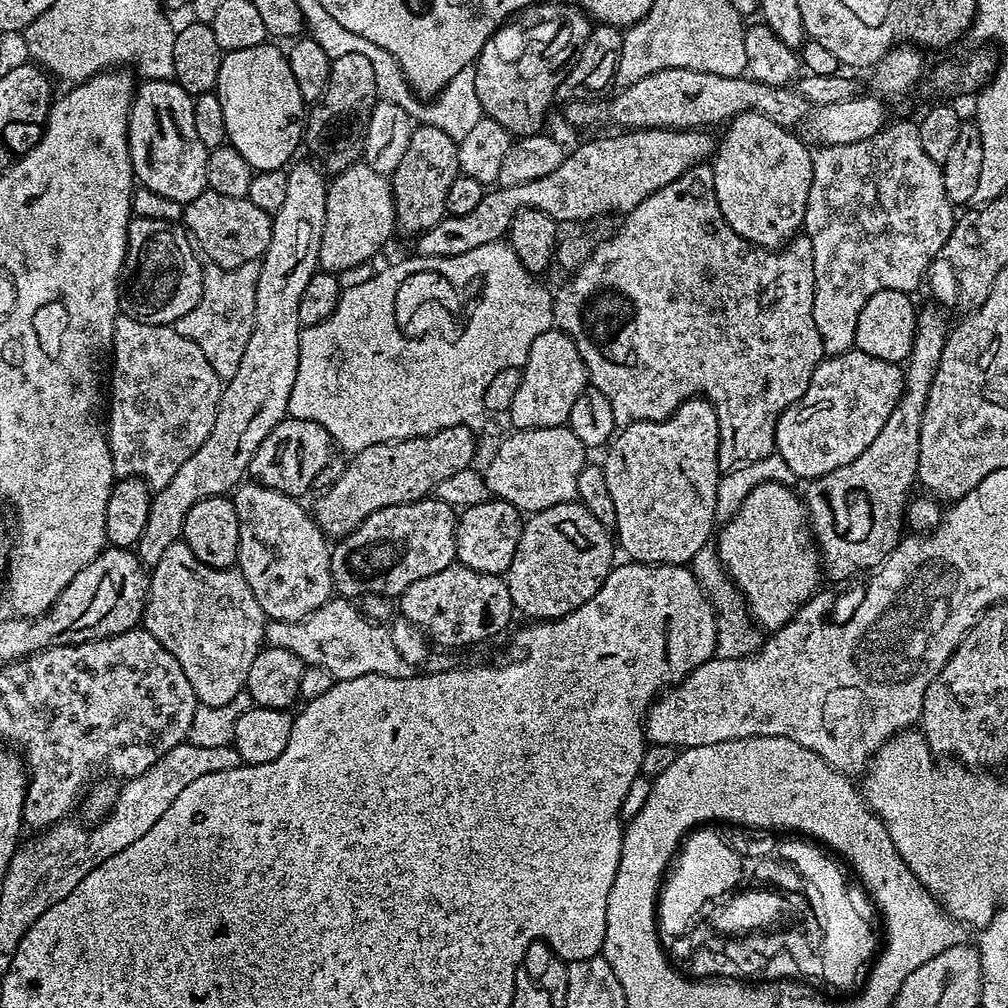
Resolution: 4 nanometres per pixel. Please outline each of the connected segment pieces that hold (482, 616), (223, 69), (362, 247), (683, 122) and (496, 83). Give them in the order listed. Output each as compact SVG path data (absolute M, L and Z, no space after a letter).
M459 562L414 582L398 597L398 604L399 615L405 621L420 628L433 645L441 644L444 648L480 644L498 635L514 617L507 579L503 575L475 572Z
M275 43L224 52L214 89L226 117L227 143L236 148L256 172L283 169L293 159L296 147L299 144L301 147L306 132L306 102L298 90L298 82L294 82L285 49L272 44Z
M363 162L352 164L344 172L335 173L328 186L326 226L322 226L319 267L333 274L345 274L351 268L372 260L384 243L397 231L396 207L389 177L370 170Z
M671 68L646 74L638 82L621 87L608 104L608 116L624 130L638 128L671 128L673 130L704 130L707 124L720 124L744 112L757 112L778 126L795 129L807 118L810 103L791 87L775 88L742 76L723 76L702 70Z
M533 2L523 12L519 13L515 18L509 19L508 23L502 25L495 34L486 42L486 46L482 46L479 56L476 58L476 74L474 76L474 86L478 89L478 100L482 102L482 110L487 119L498 122L498 126L502 126L514 138L522 136L539 136L545 131L544 115L548 112L548 103L553 103L556 87L564 80L564 73L571 65L572 61L576 59L579 51L583 48L586 38L591 34L594 27L593 21L585 14L581 8L576 8L571 2L564 2L564 4L540 4L540 2Z

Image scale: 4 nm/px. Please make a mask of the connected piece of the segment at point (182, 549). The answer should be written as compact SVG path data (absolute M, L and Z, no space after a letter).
M183 542L170 546L170 550L166 550L166 554L162 554L162 558L151 569L148 581L148 605L144 608L142 626L147 632L154 634L154 638L158 638L158 642L162 642L162 646L166 646L166 650L170 650L170 654L174 654L174 658L178 658L178 666L182 666L186 678L190 678L190 686L194 686L197 701L206 706L226 706L245 691L250 666L254 666L254 658L258 658L260 649L266 644L266 617L262 606L258 606L258 598L254 598L254 590L250 590L243 574L232 568L206 566L206 562L194 558L194 550L190 550L190 546Z

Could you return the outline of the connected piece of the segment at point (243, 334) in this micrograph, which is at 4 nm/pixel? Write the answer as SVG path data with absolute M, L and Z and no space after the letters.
M251 260L237 268L220 268L217 264L209 263L204 270L202 298L198 306L175 322L174 326L182 338L198 342L202 354L206 354L206 362L214 366L221 381L234 378L242 366L242 356L246 354L246 344L250 342L254 330L259 273L260 260Z

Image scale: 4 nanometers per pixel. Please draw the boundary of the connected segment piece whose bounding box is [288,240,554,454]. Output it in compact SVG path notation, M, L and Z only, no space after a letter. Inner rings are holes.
M495 240L495 241L494 241L494 242L490 242L490 243L489 243L489 244L487 244L487 245L486 245L486 246L477 246L477 247L475 247L475 249L474 249L474 250L466 250L466 252L465 252L465 253L464 253L464 254L454 254L454 255L453 255L453 256L447 256L447 257L446 257L446 258L430 258L430 257L429 257L429 256L417 256L417 255L415 255L415 254L412 254L412 255L409 255L409 256L410 256L410 258L409 258L409 259L408 259L408 260L400 260L400 261L398 261L398 262L397 262L397 264L392 264L392 265L390 265L390 266L389 266L389 268L384 268L384 269L382 269L382 270L381 270L381 272L376 272L376 273L374 273L374 274L373 274L373 276L368 276L368 277L366 277L366 278L365 278L365 280L360 280L360 281L358 281L358 282L357 282L357 284L352 284L352 285L350 285L350 286L349 286L349 288L348 288L348 285L347 285L347 287L345 287L345 288L344 288L344 289L343 289L343 291L341 291L341 293L340 293L340 301L339 301L339 302L338 302L338 306L337 306L337 307L336 307L336 309L335 309L335 310L334 310L334 314L330 314L330 318L326 318L326 319L325 319L325 320L323 320L323 321L322 321L322 322L318 322L318 323L317 323L317 324L315 324L315 325L314 325L314 326L310 326L310 327L309 327L309 328L305 328L305 327L301 327L301 330L300 330L300 357L299 357L299 358L298 358L298 374L297 374L297 375L296 375L296 377L295 377L295 378L294 378L294 390L290 390L290 402L289 402L289 403L288 403L288 416L289 416L289 417L291 417L291 419L293 419L293 420L309 420L309 421L310 421L310 422L318 422L318 426L322 426L322 427L323 427L323 428L324 428L324 429L325 429L325 430L327 430L327 432L328 432L328 435L329 435L329 436L331 436L331 437L332 437L332 439L333 439L333 441L335 441L335 443L336 443L336 444L337 444L337 445L339 445L339 447L340 447L340 444L341 444L341 446L342 446L342 447L344 447L344 448L345 448L345 450L346 450L346 451L348 451L348 454L355 454L355 453L358 453L358 452L361 452L361 451L362 451L362 450L366 450L366 449L367 449L367 448L369 448L369 447L370 447L370 446L374 446L374 445L375 445L375 444L382 444L382 443L384 443L384 441L385 441L385 440L409 440L409 439L410 439L410 438L411 438L411 437L412 437L412 436L419 436L419 435L421 435L421 434L424 434L424 433L427 433L427 432L428 432L428 431L429 431L429 428L430 428L430 426L435 426L435 427L436 427L436 428L437 428L437 429L441 429L441 428L446 428L446 427L449 427L449 426L451 426L451 425L453 425L453 424L468 424L468 423L469 423L469 420L470 420L470 418L468 418L468 416L472 416L472 415L474 415L474 414L475 414L475 412L476 412L476 411L478 411L478 412L480 412L480 411L481 411L481 408L482 408L482 407L481 407L481 404L482 404L482 402L483 402L483 394L484 394L484 393L486 393L486 388L487 388L487 387L488 387L488 386L490 386L490 380L491 380L491 379L492 379L492 378L494 378L494 376L495 376L495 375L496 375L496 374L498 374L498 372L499 372L499 371L500 371L500 370L506 370L506 368L507 368L507 367L516 367L516 368L521 368L521 369L523 369L523 367L524 367L524 363L525 363L525 362L526 362L526 358L527 358L527 357L528 357L528 355L529 355L529 354L530 354L530 346L534 346L534 338L538 338L538 334L546 334L546 333L547 333L547 332L548 332L548 331L550 331L550 329L552 329L552 328L553 328L553 326L554 326L554 321L553 321L553 319L552 319L552 301L553 301L553 299L554 299L554 296L553 296L553 293L552 293L552 292L551 292L551 291L549 291L549 292L547 292L547 290L546 290L546 289L544 289L544 288L543 288L543 286L542 286L542 285L540 285L540 284L536 284L536 280L537 280L537 277L536 277L536 276L535 276L535 275L533 275L533 273L531 273L531 272L527 272L527 271L526 271L526 269L524 269L524 267L523 267L523 266L522 266L522 262L518 262L518 254L514 254L514 250L513 250L513 249L512 249L512 245L511 245L511 244L509 244L509 243L507 243L507 242L505 242L505 241L504 241L504 240ZM480 264L488 264L488 276L490 276L490 278L496 278L496 300L488 300L488 316L476 316L476 318L474 318L474 326L472 326L472 328L460 328L460 334L458 334L458 338L456 338L456 336L454 336L454 338L452 338L452 336L420 336L420 338L416 338L416 346L420 346L420 348L422 348L422 350L420 350L420 358L416 358L416 356L412 356L412 354L414 354L414 338L412 338L412 340L410 340L410 338L402 338L402 336L394 336L394 334L392 334L392 338L390 338L390 332L388 332L388 328L392 328L392 326L390 326L390 324L388 324L388 322L390 322L390 318L384 318L384 316L344 316L344 308L364 308L364 298L366 298L366 296L374 296L374 302L378 302L378 300L382 300L382 304L384 304L384 306L386 306L386 304L388 304L388 302L390 302L390 298L392 298L392 290L394 290L394 288L396 288L396 284L398 284L398 282L400 282L400 280L404 280L404 278L406 278L406 274L410 274L410 272L412 272L412 270L418 270L418 268L424 268L424 266L428 266L428 268L436 268L436 270L442 270L442 272L444 272L444 274L448 274L448 276L450 276L450 278L452 278L452 280L456 280L456 282L464 282L464 280L468 280L468 278L470 278L470 276L472 276L472 274L474 274L474 270L476 270L476 268L478 268L478 266L480 266Z

